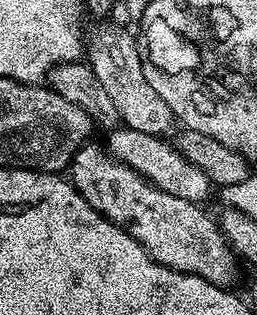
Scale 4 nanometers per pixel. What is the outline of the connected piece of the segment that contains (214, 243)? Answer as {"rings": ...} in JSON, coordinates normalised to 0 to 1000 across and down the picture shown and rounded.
{"rings":[[[323,457],[288,486],[265,530],[265,565],[304,600],[311,622],[327,622],[327,635],[342,635],[342,648],[374,660],[374,673],[455,711],[471,730],[494,730],[599,816],[599,829],[630,844],[661,844],[673,857],[720,870],[759,870],[844,908],[895,914],[914,905],[911,879],[926,870],[922,851],[911,848],[918,810],[879,752],[864,746],[852,708],[837,695],[829,705],[786,670],[790,657],[774,644],[700,635],[700,622],[654,622],[654,610],[623,610],[623,597],[564,578],[525,540],[498,533],[455,502],[428,498],[401,467],[393,476],[381,463],[350,460]]]}

